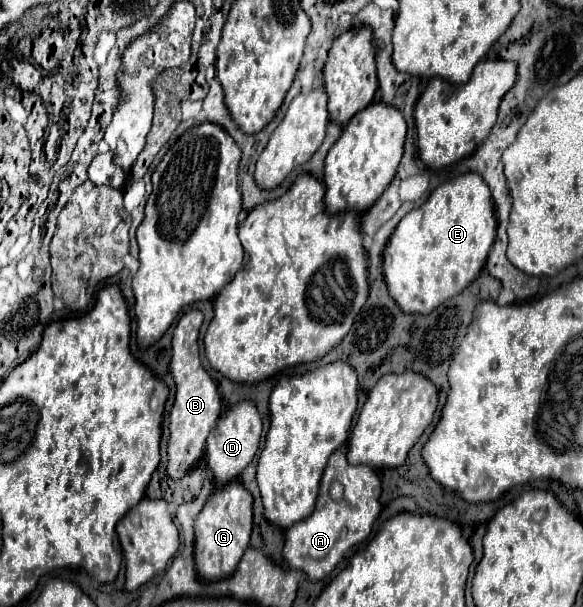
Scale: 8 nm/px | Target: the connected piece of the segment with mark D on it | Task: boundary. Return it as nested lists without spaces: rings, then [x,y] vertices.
[[[245,400],[245,402],[239,402],[233,408],[229,408],[219,418],[215,430],[207,438],[205,458],[207,458],[209,470],[213,472],[215,482],[229,484],[229,482],[237,480],[239,474],[247,468],[247,464],[257,454],[259,442],[261,442],[261,418],[259,418],[259,412],[257,412],[255,404],[251,400]]]

